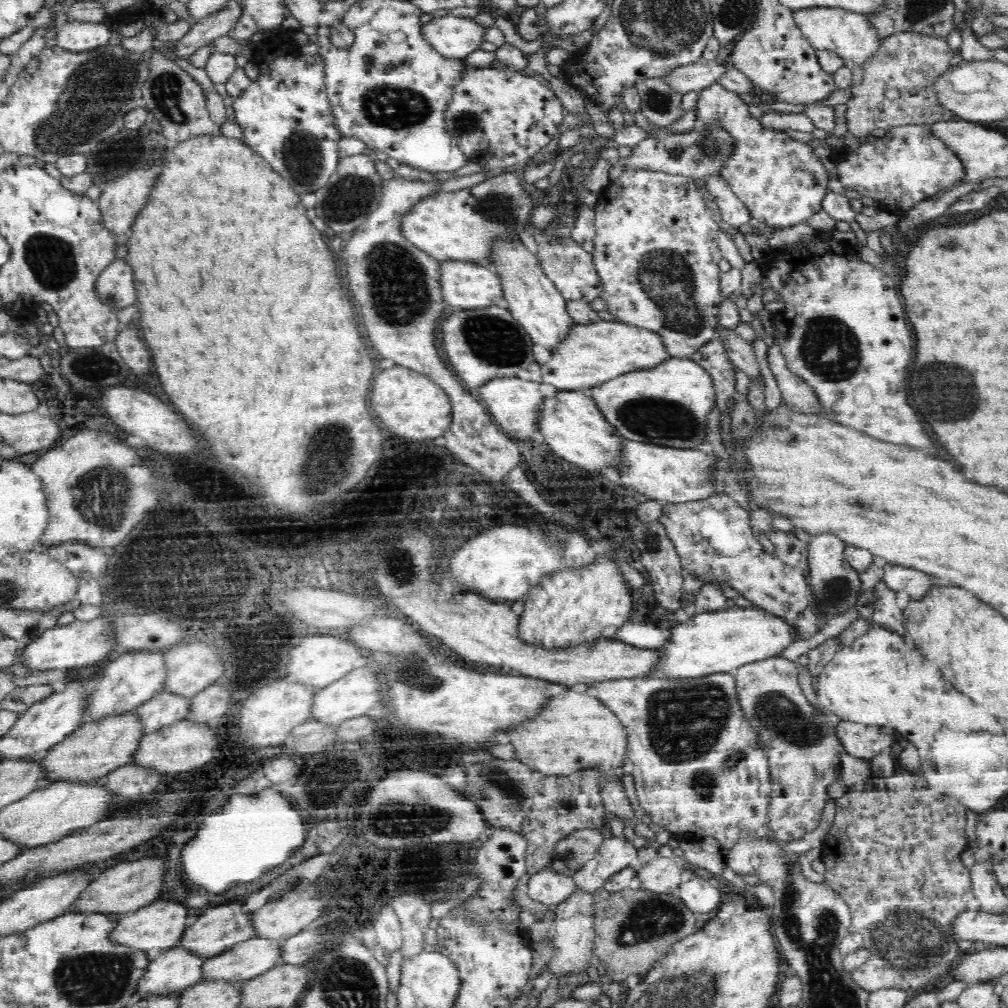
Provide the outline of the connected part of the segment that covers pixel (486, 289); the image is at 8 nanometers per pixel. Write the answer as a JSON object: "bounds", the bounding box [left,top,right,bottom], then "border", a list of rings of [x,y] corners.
{"bounds":[441,261,504,312],"border":[[[444,261],[441,273],[443,293],[453,310],[460,312],[504,305],[503,279],[484,265]]]}

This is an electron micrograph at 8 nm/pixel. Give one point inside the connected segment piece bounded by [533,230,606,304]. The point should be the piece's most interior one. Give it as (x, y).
(572, 270)

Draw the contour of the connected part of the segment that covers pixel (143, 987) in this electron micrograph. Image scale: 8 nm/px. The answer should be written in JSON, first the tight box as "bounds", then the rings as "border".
{"bounds":[135,947,203,1001],"border":[[[172,947],[161,952],[161,955],[153,960],[145,970],[144,976],[136,984],[135,1001],[148,1000],[148,998],[168,998],[168,996],[180,996],[184,990],[196,986],[200,980],[200,964],[203,962],[180,947]]]}

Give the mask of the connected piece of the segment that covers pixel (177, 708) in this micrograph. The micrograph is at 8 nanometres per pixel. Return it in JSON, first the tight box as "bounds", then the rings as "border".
{"bounds":[132,694,189,736],"border":[[[172,694],[157,695],[144,705],[134,710],[132,714],[137,717],[142,736],[158,732],[164,726],[185,719],[189,712],[189,702],[182,697]]]}

